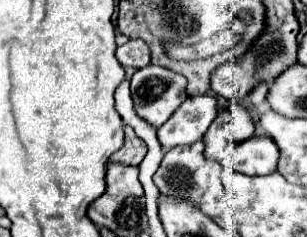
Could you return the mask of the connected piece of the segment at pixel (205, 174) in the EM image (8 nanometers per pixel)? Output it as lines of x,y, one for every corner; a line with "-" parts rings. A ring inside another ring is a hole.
197,141
195,145
167,151
157,173
153,175
153,181
159,187
161,195
167,195
173,199
187,199
201,213
215,219
219,217
219,199
225,195
225,189
221,183
221,163
207,161
203,155
203,149
205,149
203,141

